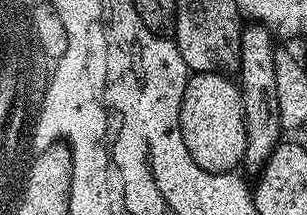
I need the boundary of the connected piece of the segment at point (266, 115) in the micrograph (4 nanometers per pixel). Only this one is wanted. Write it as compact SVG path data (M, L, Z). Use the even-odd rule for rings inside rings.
M257 21L246 24L241 33L239 49L239 66L237 68L237 86L239 88L239 105L245 121L247 144L241 160L242 166L252 173L263 170L272 149L281 142L281 128L277 114L277 81L274 81L273 57L277 50L276 40L271 31Z

